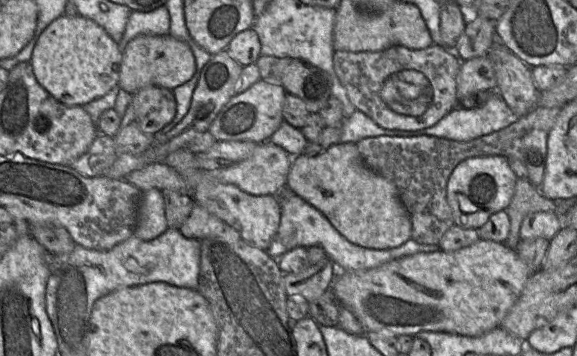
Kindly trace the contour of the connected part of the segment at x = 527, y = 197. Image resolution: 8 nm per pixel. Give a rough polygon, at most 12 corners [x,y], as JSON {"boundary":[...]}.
{"boundary":[[517,178],[505,209],[509,233],[505,245],[516,248],[523,219],[535,212],[555,212],[527,179]]}

